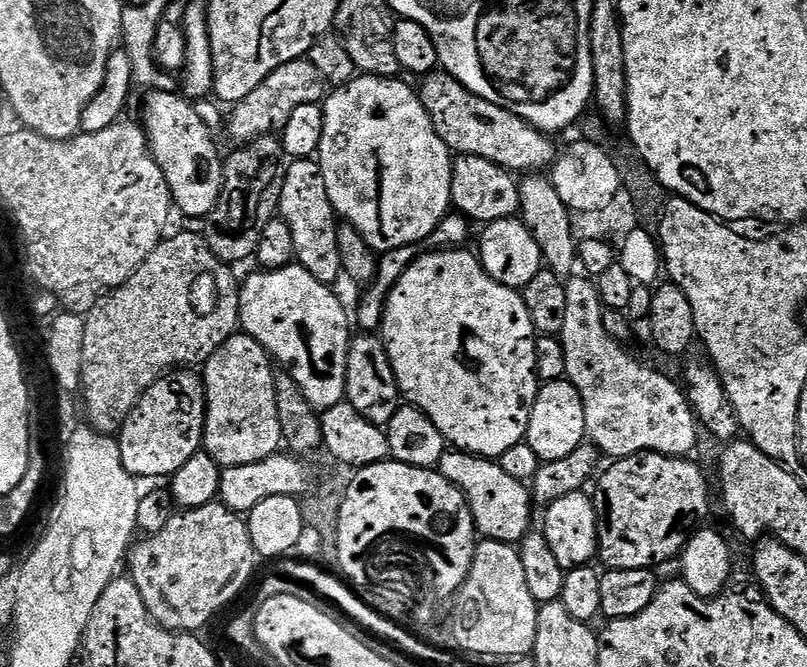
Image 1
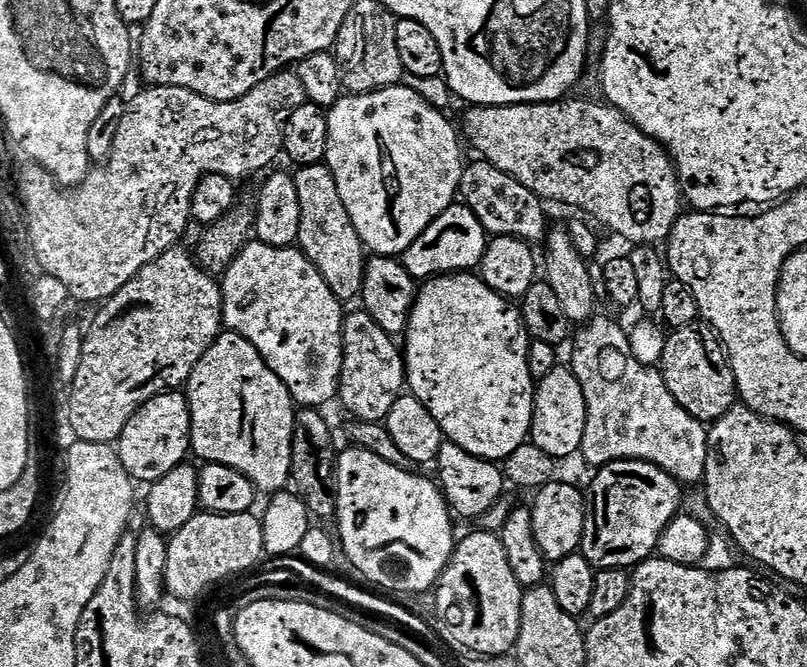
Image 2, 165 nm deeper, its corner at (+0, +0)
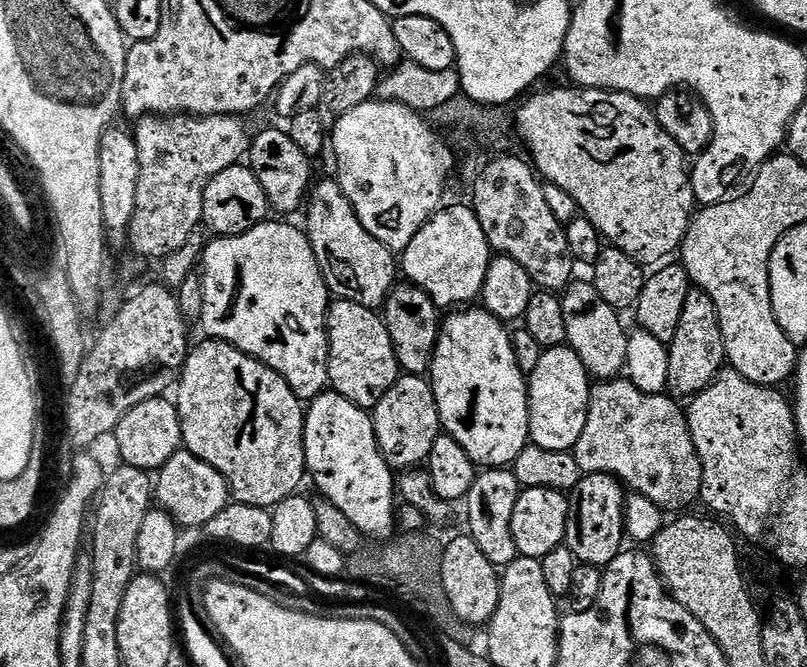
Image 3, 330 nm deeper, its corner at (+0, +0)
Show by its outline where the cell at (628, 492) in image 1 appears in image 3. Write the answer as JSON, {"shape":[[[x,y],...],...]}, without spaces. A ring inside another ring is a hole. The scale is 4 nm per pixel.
{"shape":[[[600,472],[581,475],[580,481],[570,492],[568,521],[564,544],[582,564],[593,564],[603,569],[625,547],[624,502],[626,488],[615,476],[603,476]]]}

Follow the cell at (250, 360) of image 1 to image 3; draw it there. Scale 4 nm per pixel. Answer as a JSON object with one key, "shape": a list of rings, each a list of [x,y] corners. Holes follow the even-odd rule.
{"shape":[[[211,338],[201,339],[201,344],[191,349],[188,353],[187,360],[184,361],[182,371],[178,376],[178,384],[180,380],[180,389],[174,395],[174,403],[178,414],[180,415],[180,425],[182,426],[183,447],[194,453],[202,462],[206,462],[210,466],[214,466],[214,470],[218,470],[218,474],[222,474],[222,478],[226,478],[228,483],[228,491],[231,499],[237,504],[245,504],[246,506],[258,506],[259,508],[273,509],[277,504],[281,504],[286,498],[297,495],[299,486],[303,480],[306,480],[306,454],[304,453],[304,414],[305,405],[294,394],[294,390],[290,390],[290,386],[279,376],[272,368],[267,368],[261,360],[255,360],[252,356],[247,356],[245,352],[239,352],[233,344],[228,344],[225,340],[214,340]]]}

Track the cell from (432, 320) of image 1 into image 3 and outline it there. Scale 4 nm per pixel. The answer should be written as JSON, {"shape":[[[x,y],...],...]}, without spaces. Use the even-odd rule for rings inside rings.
{"shape":[[[468,306],[445,315],[430,369],[430,383],[443,431],[460,443],[462,450],[466,450],[466,454],[477,466],[484,468],[512,466],[523,448],[530,443],[528,381],[522,370],[518,370],[518,358],[514,358],[512,338],[509,329],[504,328],[507,327],[497,316],[490,315],[480,306]]]}

